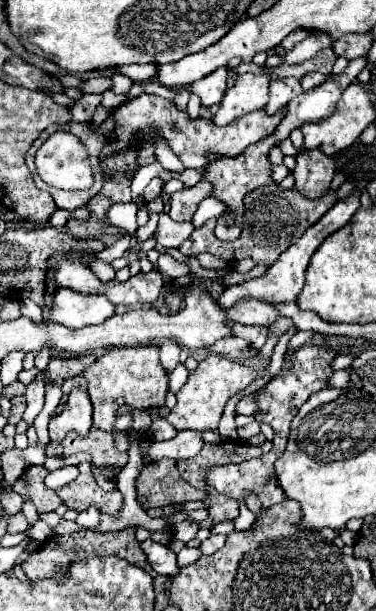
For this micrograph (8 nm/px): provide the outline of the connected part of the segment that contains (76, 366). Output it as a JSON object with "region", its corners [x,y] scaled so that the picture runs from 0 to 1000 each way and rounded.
{"region":[[[226,579],[226,583],[199,583],[199,586],[136,586],[130,602],[125,602],[125,615],[141,625],[168,628],[178,619],[221,612],[221,606],[237,596],[247,596],[253,589],[258,589],[258,579]]]}

